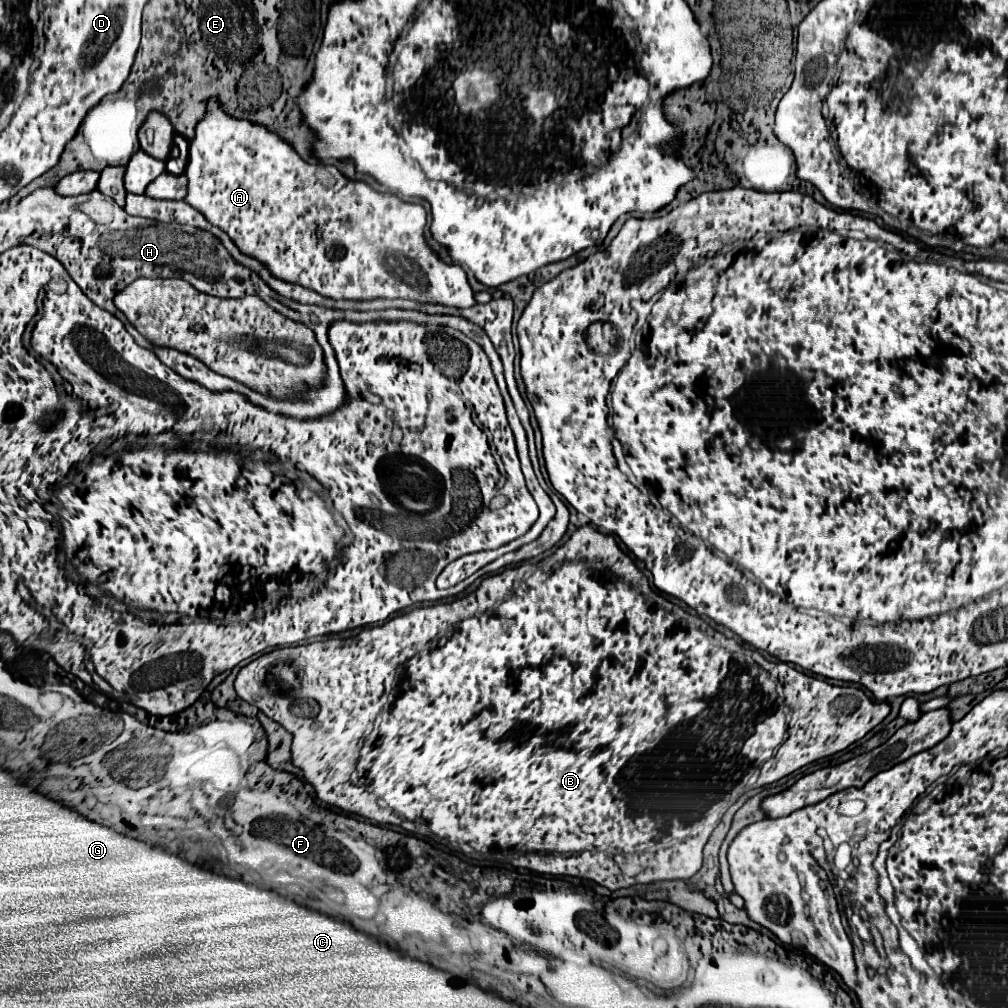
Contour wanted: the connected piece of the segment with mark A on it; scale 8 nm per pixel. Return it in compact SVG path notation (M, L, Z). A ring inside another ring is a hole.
M214 96L208 100L206 112L196 124L184 174L188 178L184 202L196 208L210 224L224 230L242 254L262 262L278 280L300 284L334 300L404 298L454 308L470 308L476 304L466 272L458 264L446 264L440 254L428 246L424 238L426 211L421 204L404 202L392 194L380 194L364 182L344 178L334 166L308 164L278 132L268 130L264 124L236 120L224 112L222 102ZM346 218L352 220L352 230L344 226Z

